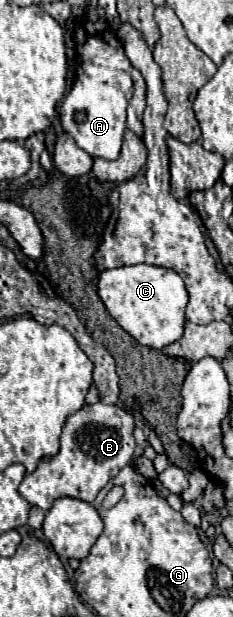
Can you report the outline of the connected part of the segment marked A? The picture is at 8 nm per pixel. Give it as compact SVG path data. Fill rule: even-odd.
M82 22L76 28L80 66L72 90L60 104L62 128L76 140L76 144L92 158L116 160L120 156L122 138L126 132L126 106L132 98L132 64L128 62L114 30L98 22Z

